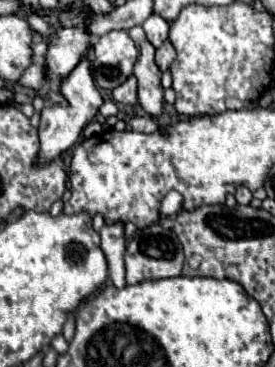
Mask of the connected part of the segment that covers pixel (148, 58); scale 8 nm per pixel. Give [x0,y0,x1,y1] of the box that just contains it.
[128,27,164,117]

